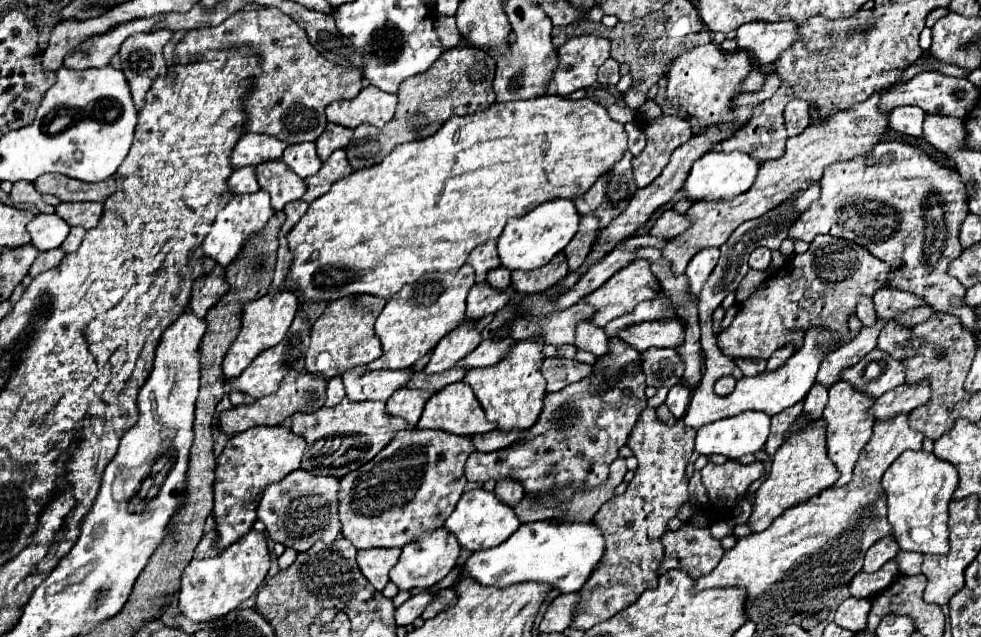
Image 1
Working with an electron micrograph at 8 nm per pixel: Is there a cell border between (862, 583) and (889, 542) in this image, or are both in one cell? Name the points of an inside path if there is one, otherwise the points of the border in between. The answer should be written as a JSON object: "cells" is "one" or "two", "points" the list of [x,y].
{"cells":"two","points":[[863,570],[868,573],[873,573],[874,571],[878,571],[878,569],[881,569],[887,562],[890,562],[892,559],[896,558]]}

